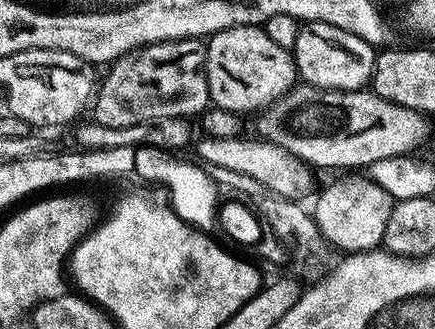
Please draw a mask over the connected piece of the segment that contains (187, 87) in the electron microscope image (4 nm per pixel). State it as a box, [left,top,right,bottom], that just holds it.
[92,37,211,127]

